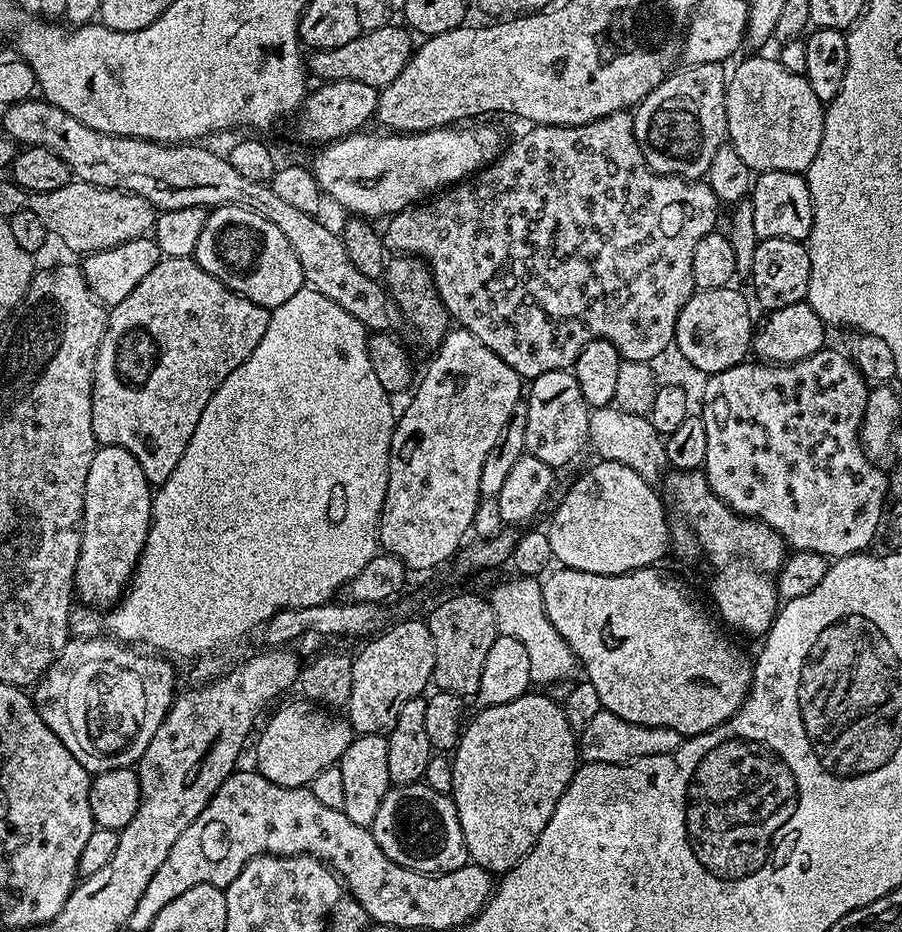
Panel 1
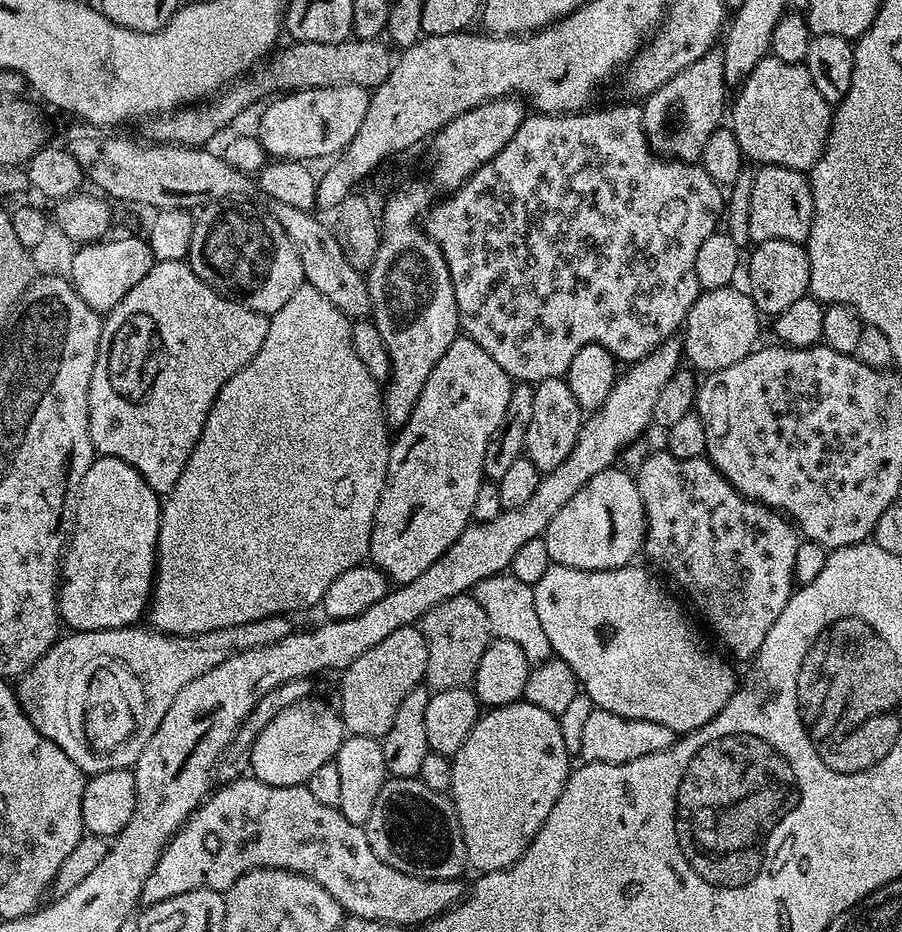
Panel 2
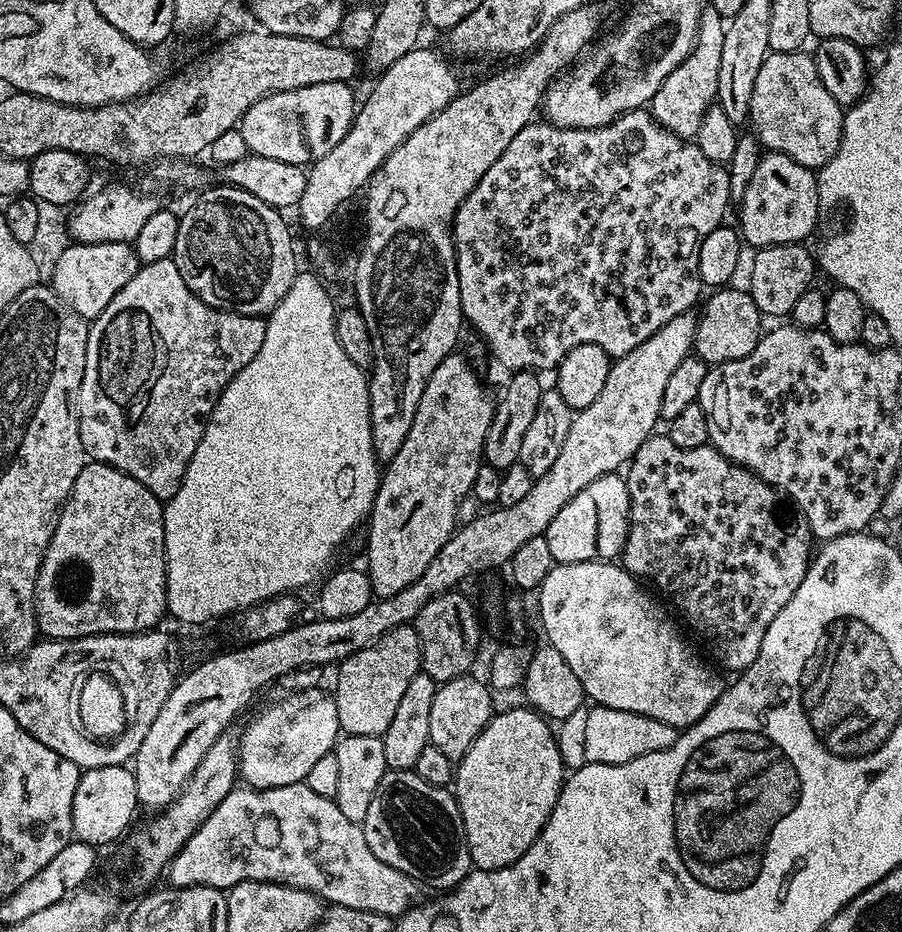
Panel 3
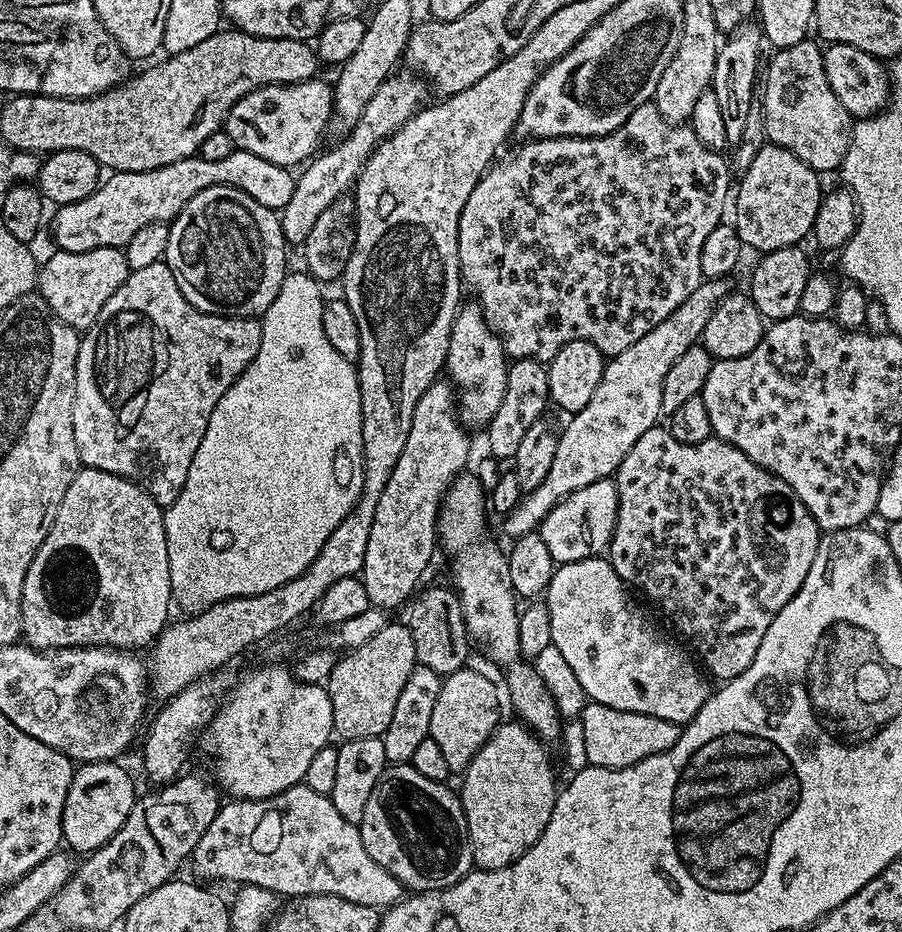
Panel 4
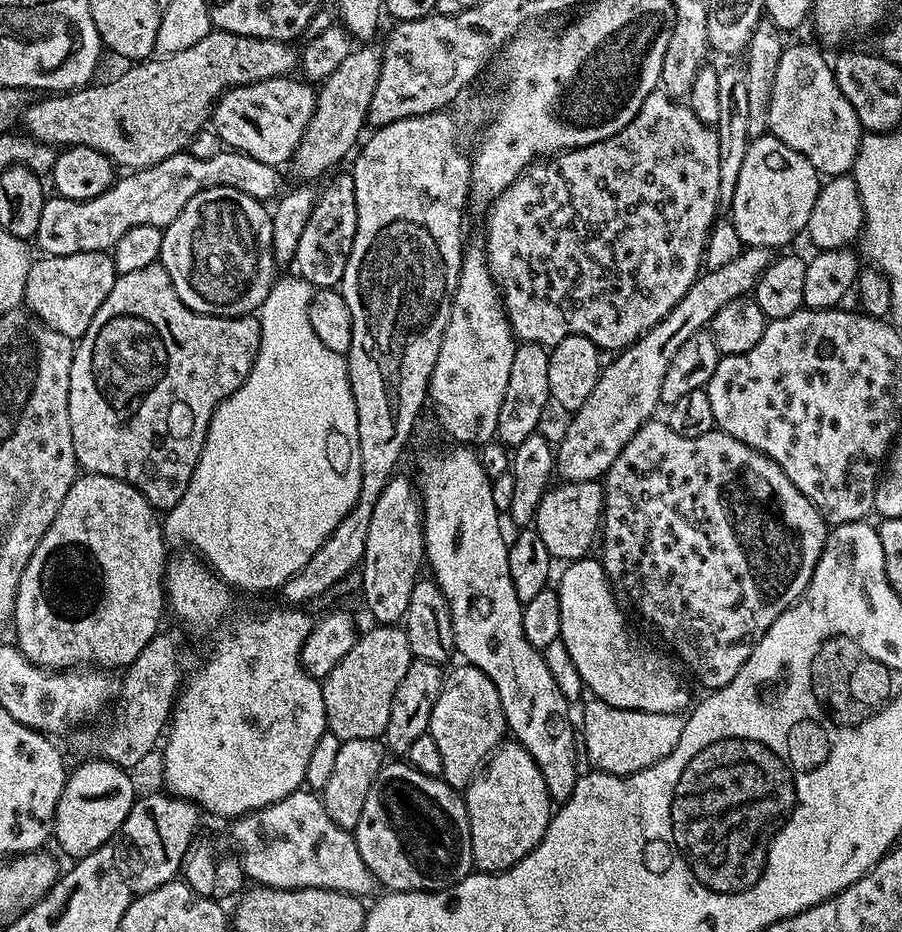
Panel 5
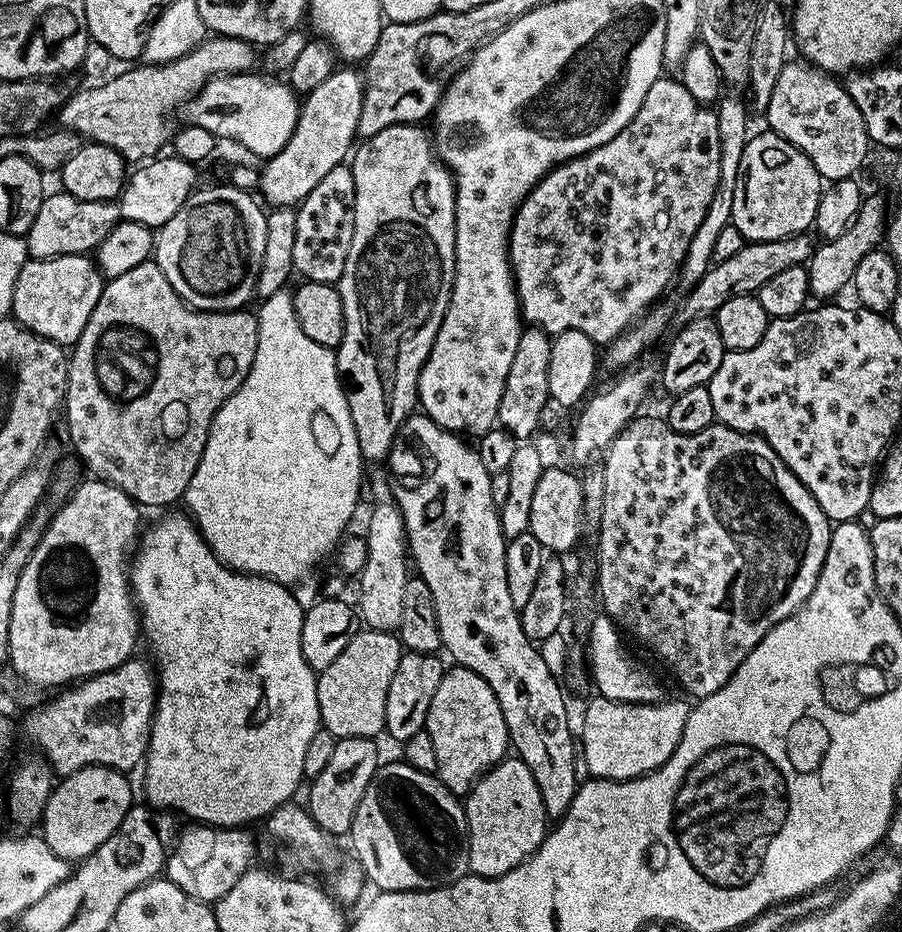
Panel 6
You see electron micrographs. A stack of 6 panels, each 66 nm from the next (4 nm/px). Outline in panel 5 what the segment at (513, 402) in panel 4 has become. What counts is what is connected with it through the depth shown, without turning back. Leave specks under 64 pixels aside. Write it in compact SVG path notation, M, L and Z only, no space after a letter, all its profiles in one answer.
M517 343L514 362L510 366L510 382L506 382L506 398L502 398L502 410L498 410L498 426L495 439L509 450L515 450L526 438L537 431L552 400L550 394L549 349L543 344Z

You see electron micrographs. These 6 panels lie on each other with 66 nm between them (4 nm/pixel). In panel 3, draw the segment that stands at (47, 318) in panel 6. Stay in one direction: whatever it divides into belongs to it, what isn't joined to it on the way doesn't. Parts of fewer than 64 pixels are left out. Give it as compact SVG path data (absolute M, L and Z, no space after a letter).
M98 242L97 244L77 244L69 243L69 248L64 248L60 252L60 257L56 260L56 265L52 268L52 280L50 287L79 314L83 320L93 321L134 278L134 274L141 266L140 260L136 257L135 247L131 243L122 242Z

